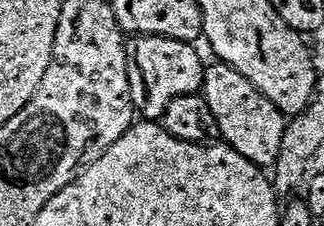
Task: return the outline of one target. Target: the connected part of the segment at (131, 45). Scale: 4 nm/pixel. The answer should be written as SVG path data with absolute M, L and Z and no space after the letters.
M137 34L129 37L124 44L126 52L126 68L128 69L128 79L130 80L130 100L132 109L141 119L156 120L174 100L174 96L186 96L197 93L204 84L205 59L200 59L198 51L192 47L191 41L182 38L170 38L166 34Z

